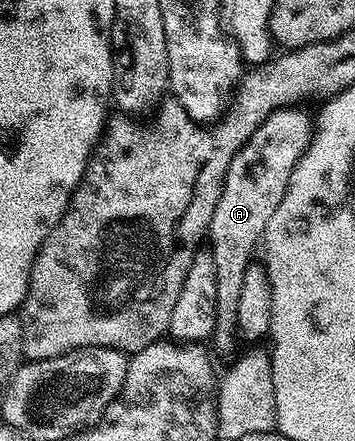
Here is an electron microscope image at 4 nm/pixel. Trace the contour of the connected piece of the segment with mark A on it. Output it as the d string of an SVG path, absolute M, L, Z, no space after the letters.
M295 107L278 109L267 116L257 131L253 131L241 151L237 151L233 163L229 163L223 190L213 211L209 230L209 248L213 263L217 263L217 319L213 342L223 353L231 353L235 349L239 327L237 303L241 300L245 271L253 264L251 252L255 245L257 249L257 243L262 242L265 227L269 219L273 219L273 211L277 211L281 199L285 199L293 167L306 149L313 132L312 118L299 112L303 111Z

